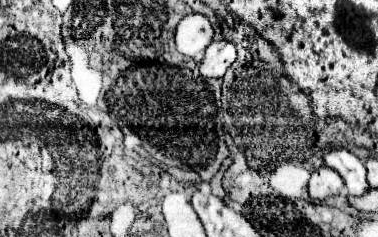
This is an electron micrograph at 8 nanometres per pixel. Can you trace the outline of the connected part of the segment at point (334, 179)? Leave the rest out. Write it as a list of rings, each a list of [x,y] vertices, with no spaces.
[[[319,167],[313,171],[309,181],[309,195],[315,201],[325,201],[329,197],[339,195],[345,189],[343,177],[329,167]]]

